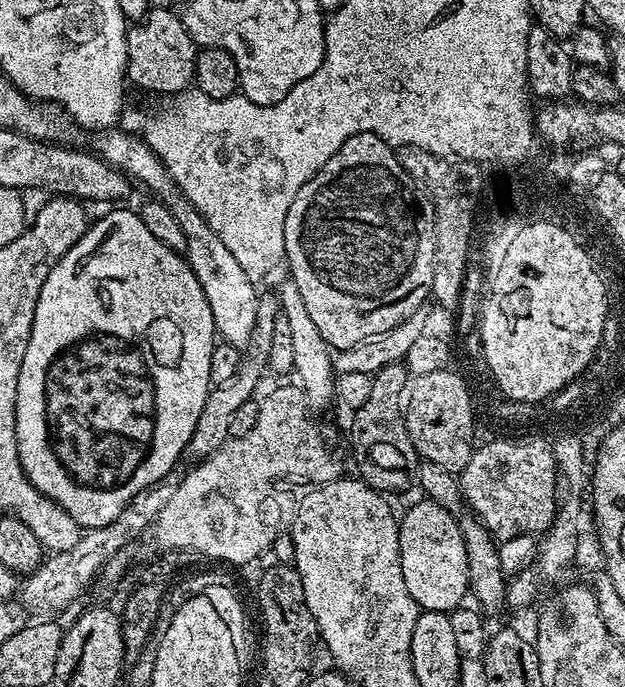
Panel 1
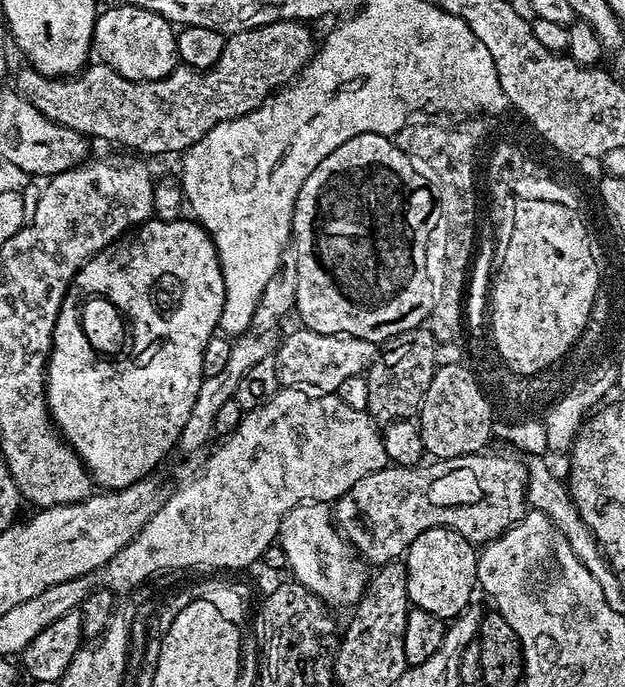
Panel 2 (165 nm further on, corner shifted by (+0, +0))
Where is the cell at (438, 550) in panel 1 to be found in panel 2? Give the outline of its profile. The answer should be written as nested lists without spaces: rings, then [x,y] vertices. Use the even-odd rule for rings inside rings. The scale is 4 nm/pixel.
[[[428,528],[409,546],[408,598],[415,607],[434,614],[445,622],[457,617],[473,603],[472,591],[478,588],[478,552],[462,534],[449,528]]]

